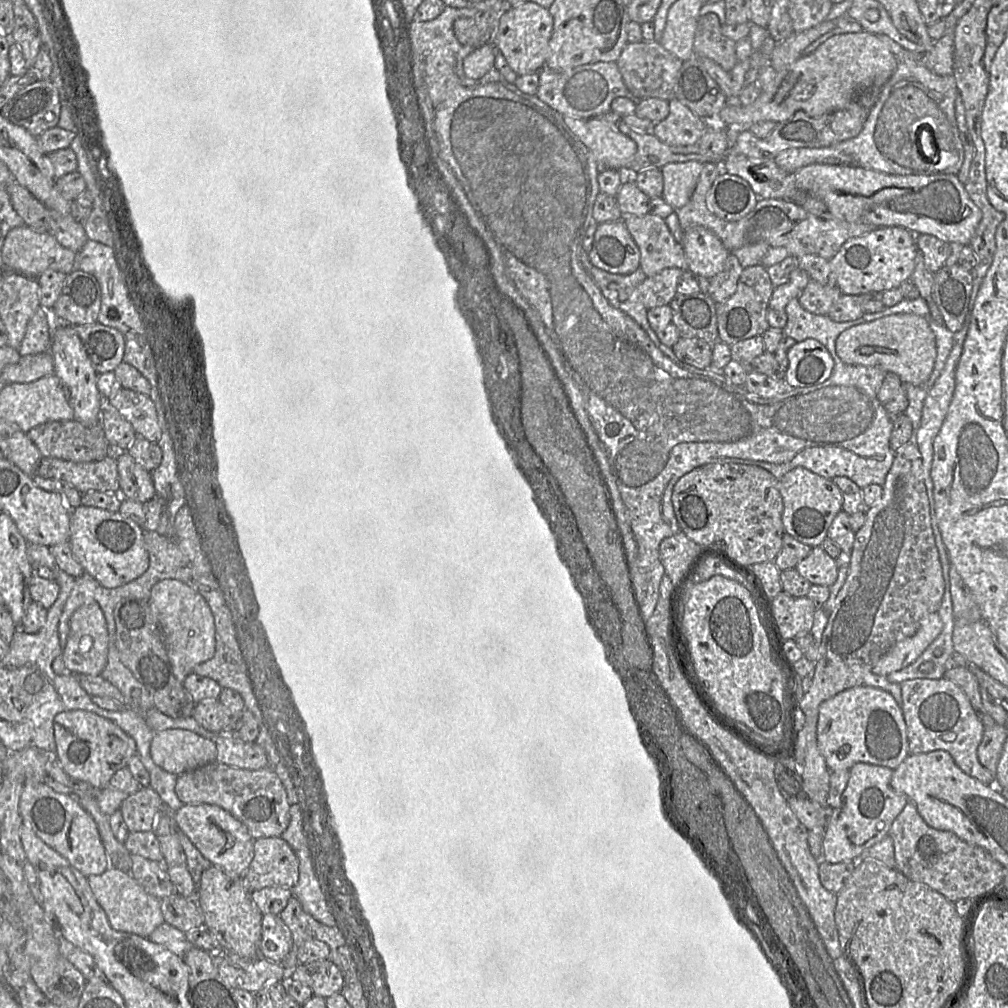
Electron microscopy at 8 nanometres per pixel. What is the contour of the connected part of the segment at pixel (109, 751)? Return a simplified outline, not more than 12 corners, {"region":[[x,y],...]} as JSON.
{"region":[[85,710],[57,714],[55,756],[93,788],[136,755],[109,719]]}

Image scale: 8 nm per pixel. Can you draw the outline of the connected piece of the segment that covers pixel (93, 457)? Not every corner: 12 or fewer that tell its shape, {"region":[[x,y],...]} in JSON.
{"region":[[52,421],[27,432],[43,458],[93,462],[114,453],[101,421]]}

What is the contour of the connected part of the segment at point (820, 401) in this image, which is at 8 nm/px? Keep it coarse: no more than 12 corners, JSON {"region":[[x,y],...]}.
{"region":[[408,31],[436,165],[587,411],[640,613],[709,463],[883,486],[887,372],[762,398],[679,360],[589,261],[602,170],[453,31]]}

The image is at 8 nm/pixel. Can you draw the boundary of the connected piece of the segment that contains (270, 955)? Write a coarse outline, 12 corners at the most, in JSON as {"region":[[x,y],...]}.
{"region":[[280,915],[262,917],[259,955],[283,963],[292,936]]}

